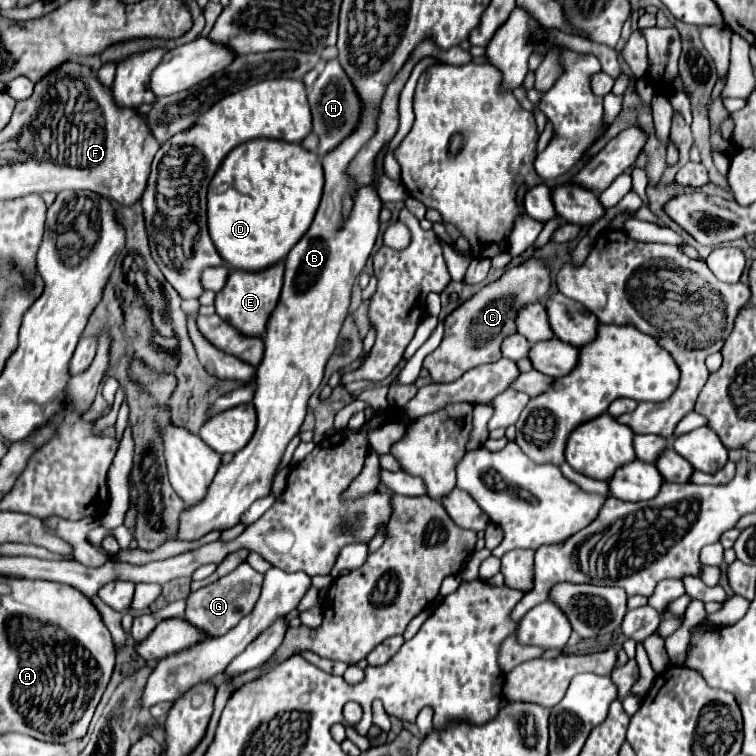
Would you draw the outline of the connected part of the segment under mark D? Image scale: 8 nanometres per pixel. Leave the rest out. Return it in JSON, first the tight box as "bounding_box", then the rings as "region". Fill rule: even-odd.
{"bounding_box":[208,139,322,271],"region":[[[252,139],[234,147],[208,185],[208,231],[224,263],[240,271],[260,271],[282,259],[300,241],[314,219],[322,197],[320,159],[298,143],[280,139]]]}

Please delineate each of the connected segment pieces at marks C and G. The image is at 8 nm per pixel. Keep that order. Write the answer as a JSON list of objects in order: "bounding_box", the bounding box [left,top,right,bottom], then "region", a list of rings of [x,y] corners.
[{"bounding_box":[424,261,550,383],"region":[[[528,261],[524,265],[508,269],[498,281],[486,285],[474,297],[464,301],[458,309],[454,309],[446,317],[446,333],[440,347],[424,359],[424,367],[428,369],[434,383],[450,383],[462,377],[462,373],[484,365],[494,363],[502,357],[500,345],[506,335],[516,333],[514,317],[516,311],[524,303],[532,303],[542,299],[550,289],[550,273],[542,261]]]},{"bounding_box":[186,563,264,637],"region":[[[242,563],[236,571],[222,577],[220,581],[206,585],[188,595],[186,621],[190,621],[190,625],[194,625],[196,629],[206,629],[202,633],[210,633],[210,637],[220,637],[228,633],[232,627],[240,623],[242,617],[246,617],[254,609],[254,603],[260,597],[262,579],[264,579],[262,573],[256,573],[248,563]]]}]

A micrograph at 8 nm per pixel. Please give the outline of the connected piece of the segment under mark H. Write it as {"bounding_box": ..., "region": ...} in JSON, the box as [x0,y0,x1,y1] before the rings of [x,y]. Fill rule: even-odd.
{"bounding_box":[308,59,360,159],"region":[[[336,59],[326,61],[322,73],[308,93],[308,103],[312,111],[312,131],[318,135],[318,155],[322,159],[322,155],[330,153],[330,149],[336,149],[348,137],[348,133],[358,127],[360,121],[358,93],[354,93],[354,83],[350,77],[346,77],[346,71],[338,65]]]}

